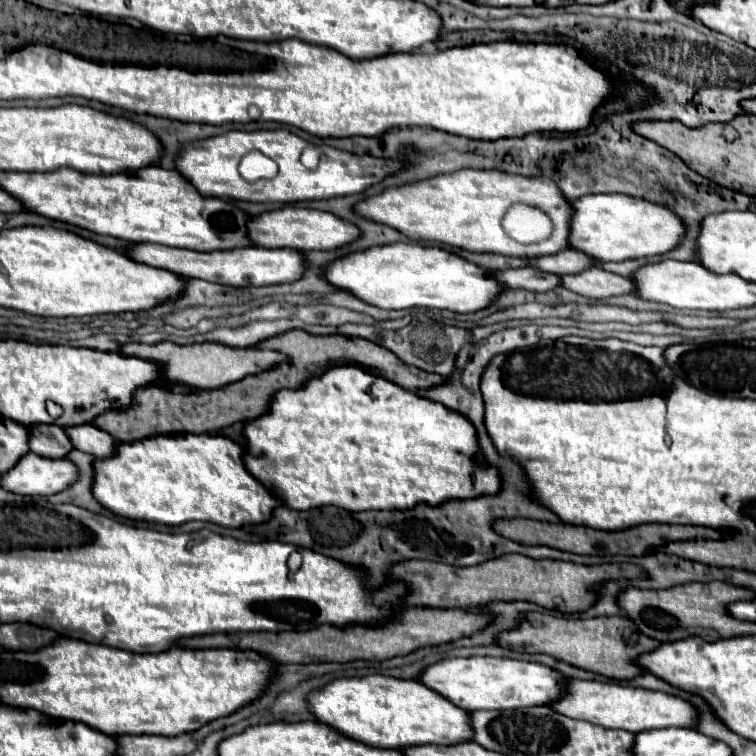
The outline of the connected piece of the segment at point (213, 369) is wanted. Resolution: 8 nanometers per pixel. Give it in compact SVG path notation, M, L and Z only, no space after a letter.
M161 341L155 345L129 343L129 345L123 345L121 351L125 355L157 361L165 367L165 371L163 371L165 379L185 383L191 387L199 387L199 389L217 389L217 387L241 381L249 375L257 375L261 371L289 363L289 357L281 355L279 351L257 349L257 347L243 347L241 349L241 347L229 347L229 345L221 345L221 343L213 343L213 341L195 343L195 345L177 345L171 341Z

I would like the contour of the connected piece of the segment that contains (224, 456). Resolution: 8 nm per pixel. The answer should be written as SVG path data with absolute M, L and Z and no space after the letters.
M157 435L135 443L119 443L115 457L95 461L93 495L109 511L129 519L155 521L163 525L207 521L231 529L259 525L273 515L275 507L281 505L279 497L247 471L243 463L243 449L221 435Z

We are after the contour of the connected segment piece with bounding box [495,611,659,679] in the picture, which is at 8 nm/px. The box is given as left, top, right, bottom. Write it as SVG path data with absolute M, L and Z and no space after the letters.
M523 613L523 617L519 619L517 627L513 631L501 631L497 637L495 637L495 645L499 647L509 647L513 651L521 651L521 653L545 653L545 655L551 655L555 657L557 661L565 661L573 667L579 667L579 669L585 669L585 671L591 671L591 673L597 673L597 675L603 675L603 677L609 677L609 679L633 679L637 677L639 673L643 673L637 665L635 665L635 659L641 655L641 653L647 653L647 651L653 651L659 647L659 641L639 633L635 629L635 623L627 617L597 617L597 619L557 619L557 617L551 617L551 615L543 615L543 613Z

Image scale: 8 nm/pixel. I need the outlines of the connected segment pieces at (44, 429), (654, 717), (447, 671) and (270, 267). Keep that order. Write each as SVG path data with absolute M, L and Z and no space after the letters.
M33 425L29 427L29 449L43 457L67 457L73 443L67 431L59 425Z
M569 681L569 695L561 699L561 703L553 703L553 711L569 715L571 719L583 719L589 723L597 723L609 729L625 729L631 733L641 733L647 729L663 729L663 727L693 727L697 711L681 697L673 697L661 691L623 687L617 683L601 683L601 681Z
M445 657L429 665L417 679L465 711L535 707L561 695L561 675L557 671L507 657Z
M137 243L127 245L125 255L137 263L145 263L149 267L167 269L183 277L195 277L219 285L231 287L259 287L259 285L277 285L277 283L293 283L303 275L303 259L299 251L293 249L261 249L261 247L241 247L241 251L185 251L155 243Z

